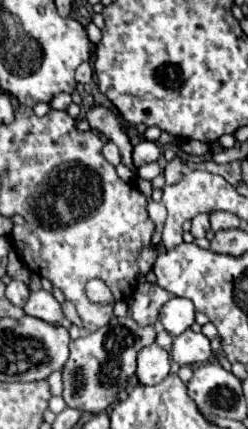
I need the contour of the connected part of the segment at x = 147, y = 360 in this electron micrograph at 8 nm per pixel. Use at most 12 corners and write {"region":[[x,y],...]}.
{"region":[[157,344],[137,356],[137,380],[155,386],[169,374],[169,354]]}

